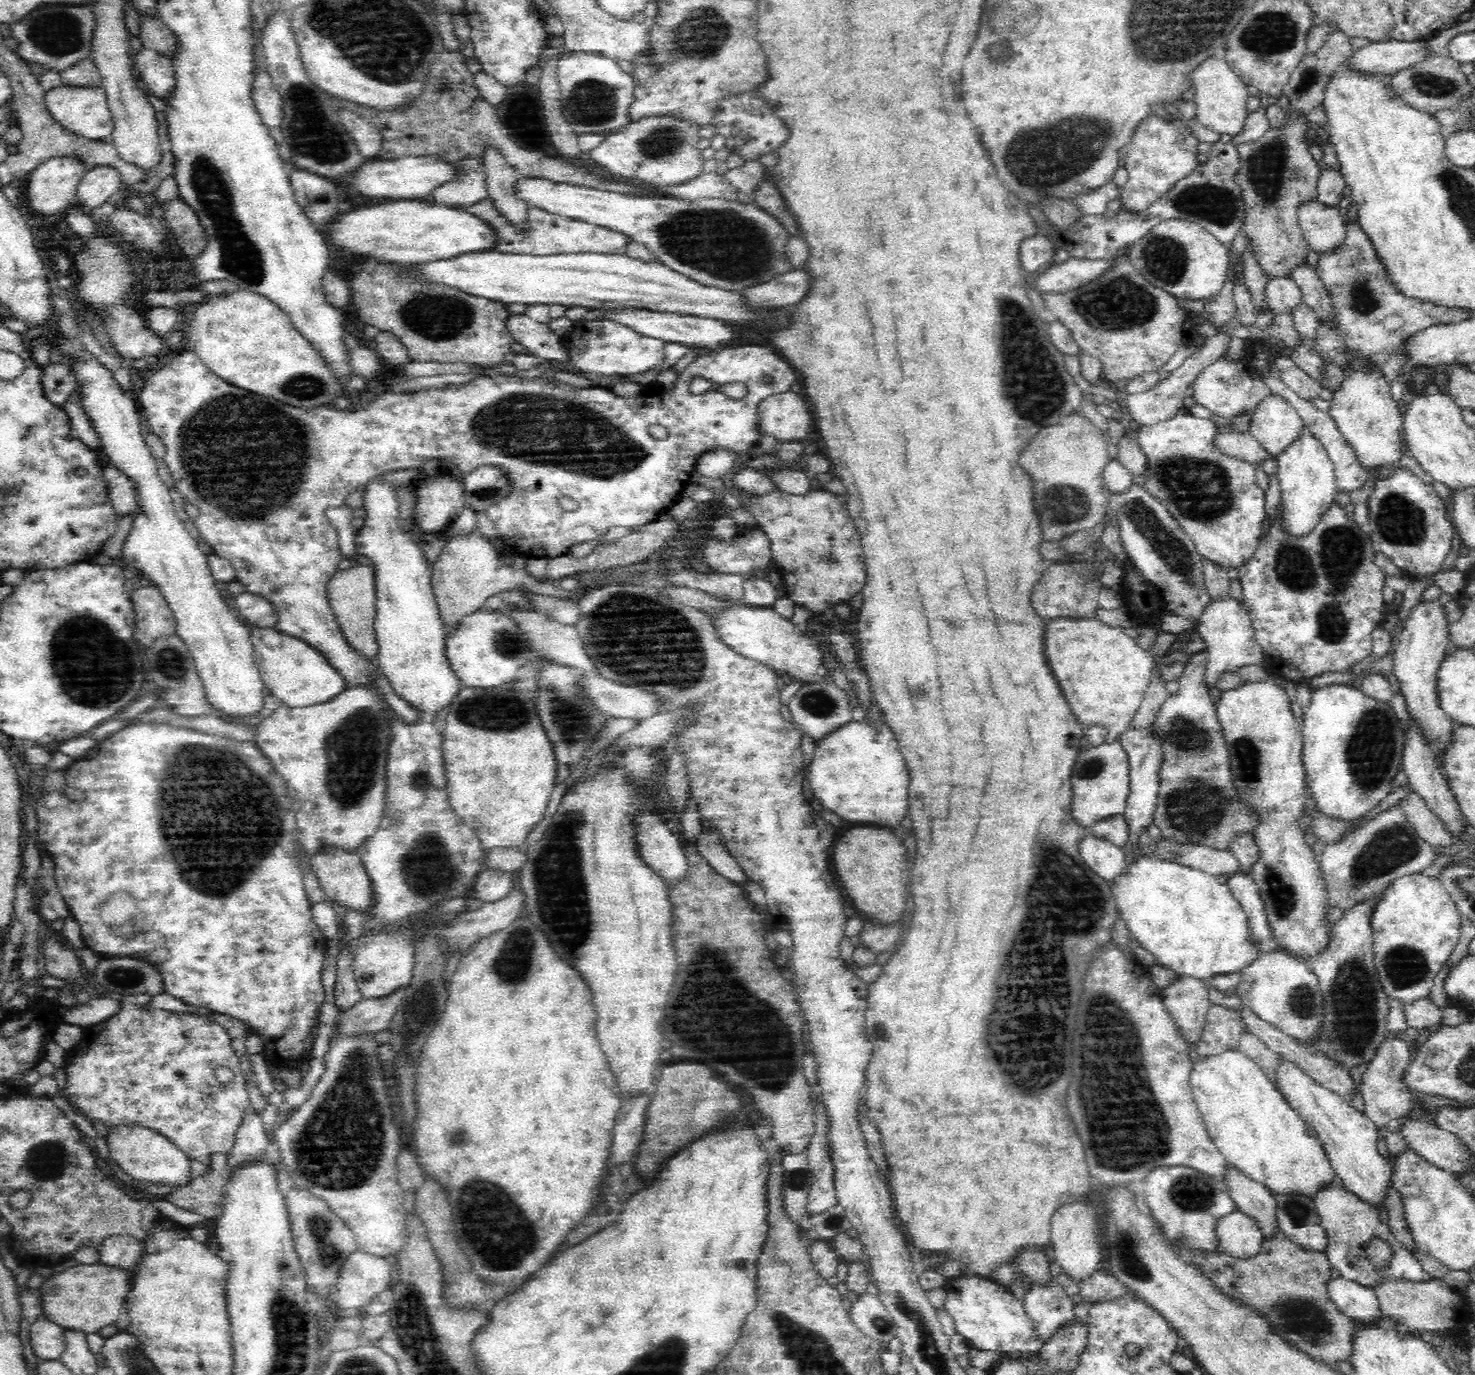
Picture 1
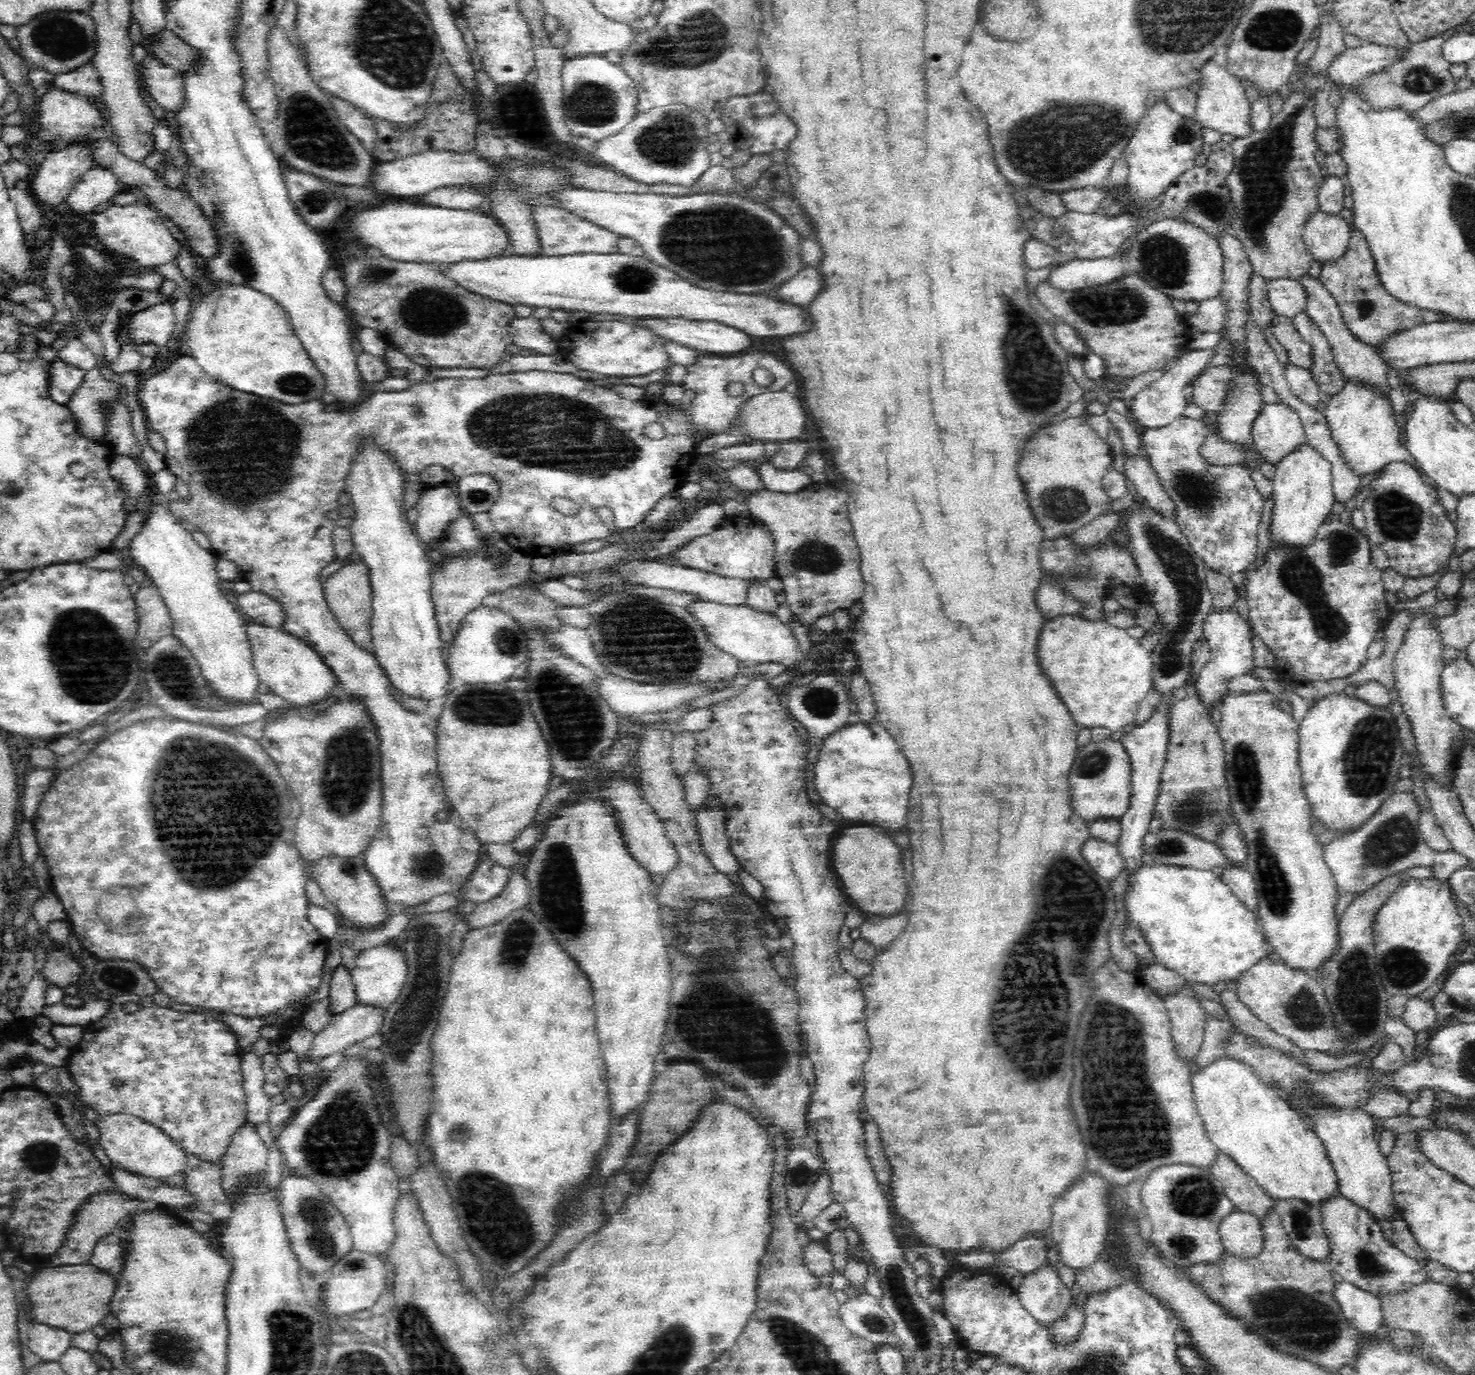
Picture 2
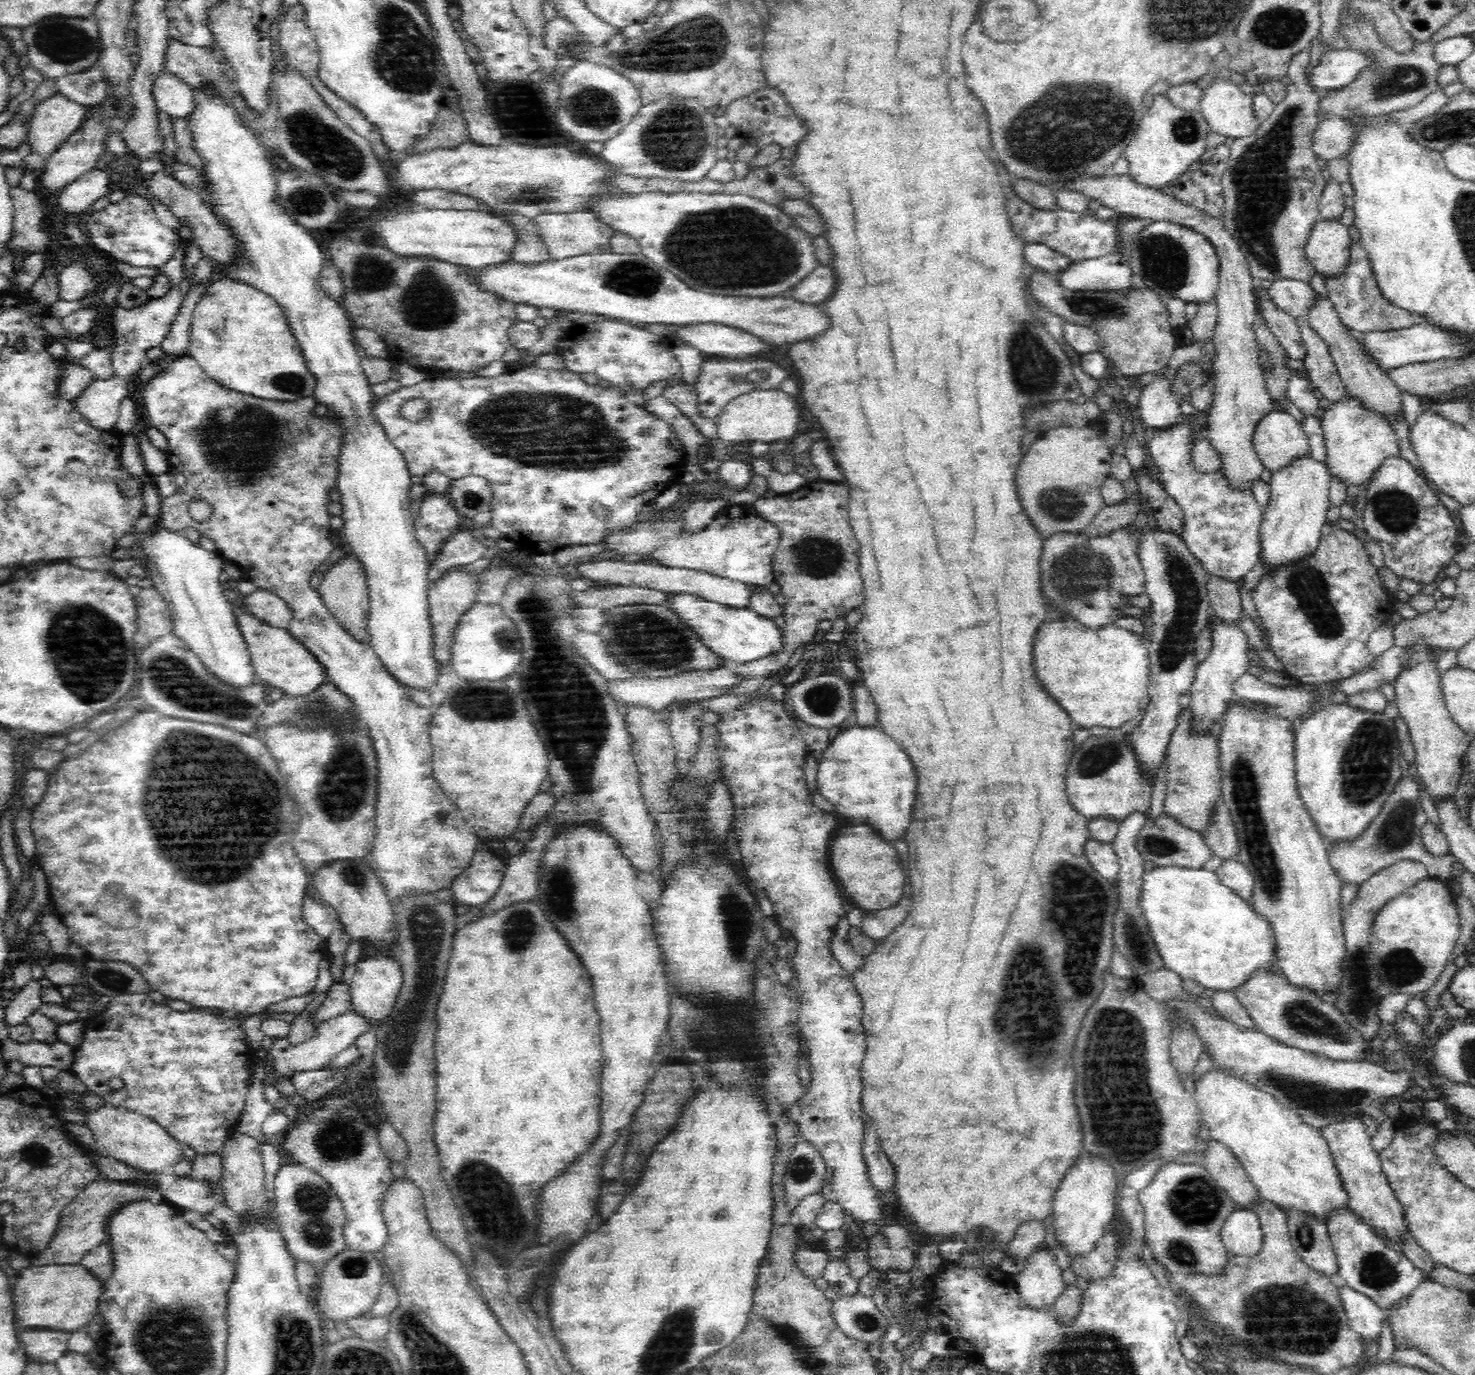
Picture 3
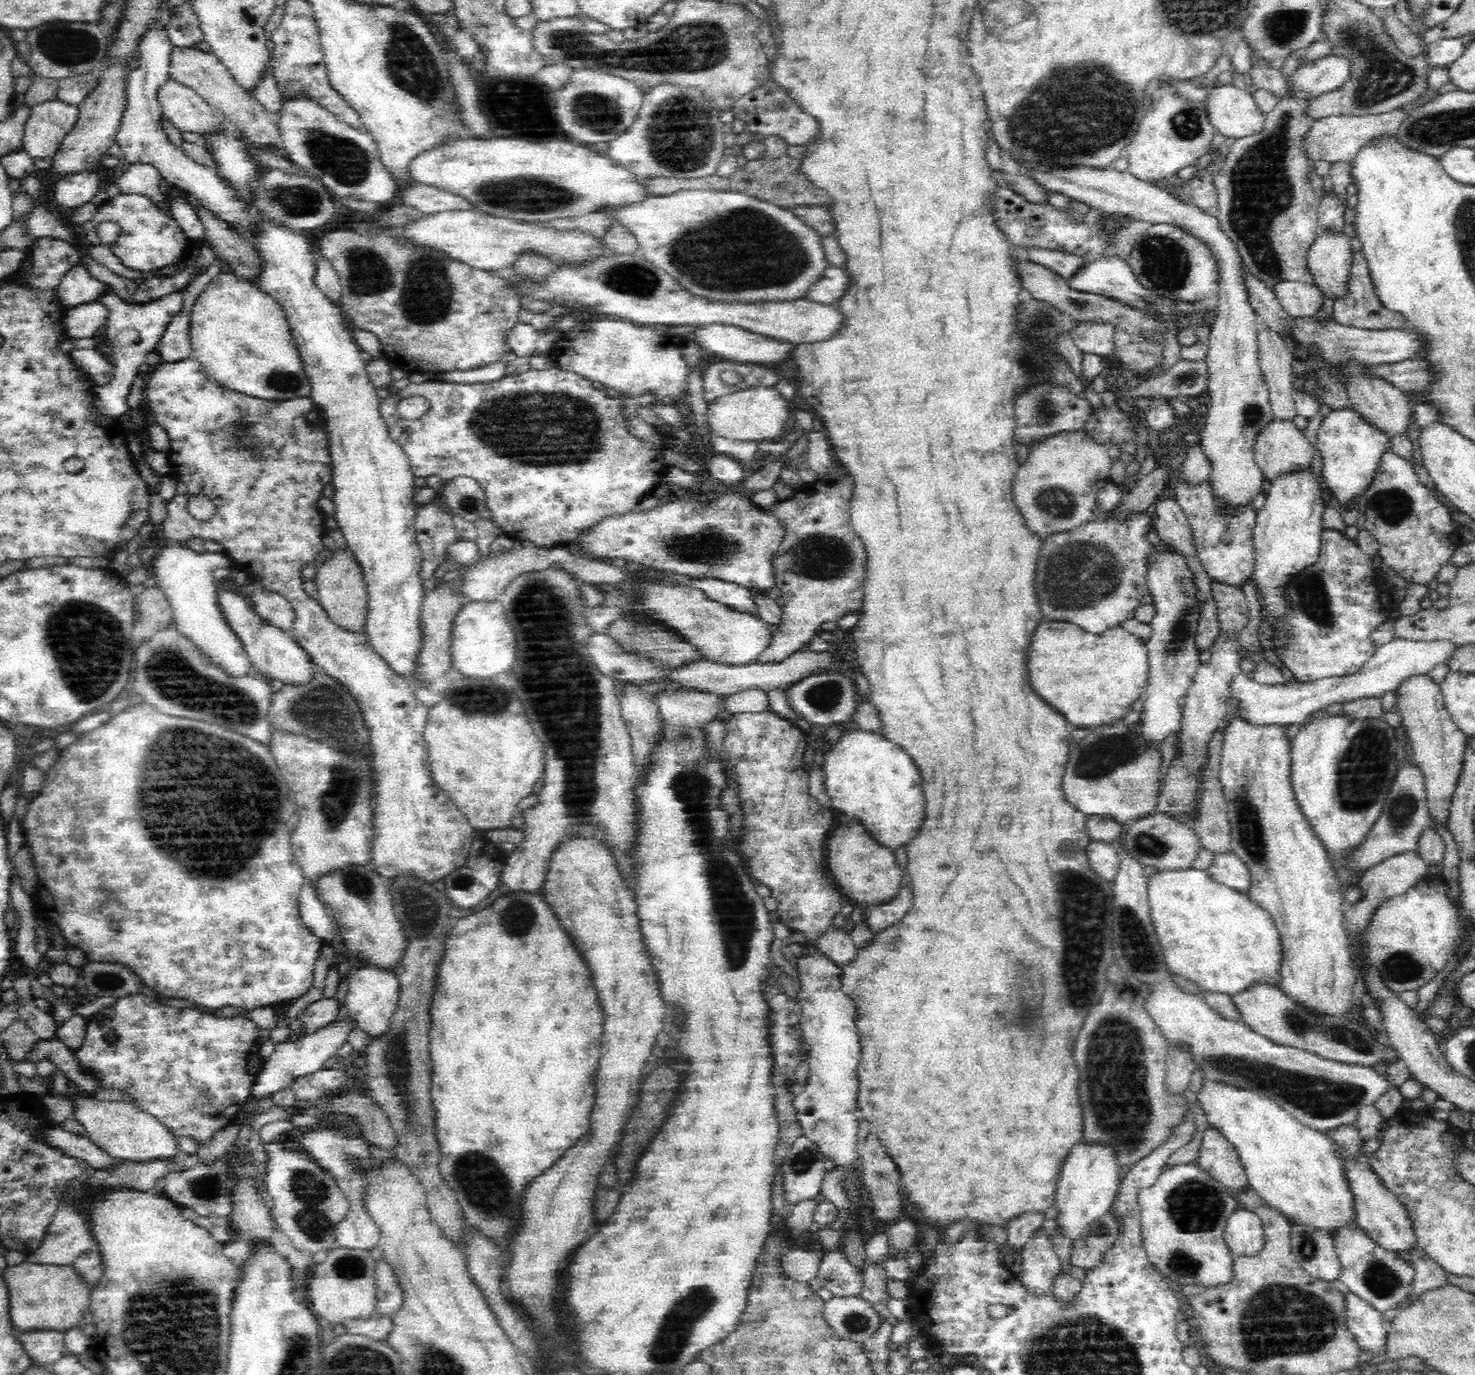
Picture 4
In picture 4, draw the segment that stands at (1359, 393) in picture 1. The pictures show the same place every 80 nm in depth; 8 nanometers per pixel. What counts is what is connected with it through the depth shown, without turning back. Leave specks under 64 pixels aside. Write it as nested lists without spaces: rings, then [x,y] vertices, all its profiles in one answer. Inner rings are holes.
[[[1355,409],[1331,410],[1324,415],[1317,430],[1315,448],[1322,460],[1321,476],[1329,492],[1336,499],[1337,508],[1349,508],[1351,499],[1368,490],[1381,456],[1388,450],[1390,438],[1375,426],[1369,425]]]

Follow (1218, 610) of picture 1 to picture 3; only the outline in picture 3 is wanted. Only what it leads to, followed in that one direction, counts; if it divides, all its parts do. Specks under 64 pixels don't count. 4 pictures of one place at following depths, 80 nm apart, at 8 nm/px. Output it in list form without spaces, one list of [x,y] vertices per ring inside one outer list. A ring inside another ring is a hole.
[[[1214,616],[1209,618],[1214,623],[1212,630],[1212,648],[1208,656],[1199,662],[1195,680],[1190,687],[1190,721],[1192,721],[1192,735],[1206,735],[1228,713],[1230,702],[1236,700],[1233,684],[1236,679],[1244,674],[1249,666],[1248,638],[1240,626],[1226,626]]]

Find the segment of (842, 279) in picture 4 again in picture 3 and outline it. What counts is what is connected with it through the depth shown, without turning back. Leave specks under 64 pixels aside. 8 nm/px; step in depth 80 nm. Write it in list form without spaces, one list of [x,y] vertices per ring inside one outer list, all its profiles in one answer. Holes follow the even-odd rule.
[[[820,265],[814,273],[805,278],[800,286],[789,292],[789,297],[820,305],[826,302],[826,298],[830,298],[830,294],[836,292],[839,286],[837,281],[836,270],[832,270],[832,266]]]

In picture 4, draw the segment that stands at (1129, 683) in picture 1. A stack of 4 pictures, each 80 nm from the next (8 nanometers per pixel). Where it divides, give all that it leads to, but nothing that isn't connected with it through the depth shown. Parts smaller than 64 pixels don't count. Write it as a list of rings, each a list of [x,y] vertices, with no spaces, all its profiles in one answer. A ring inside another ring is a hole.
[[[1044,620],[1032,636],[1028,648],[1028,682],[1030,688],[1054,710],[1058,710],[1071,727],[1086,729],[1088,726],[1116,724],[1130,713],[1130,703],[1144,697],[1149,675],[1149,652],[1146,642],[1116,626],[1104,634],[1094,634],[1066,621]]]

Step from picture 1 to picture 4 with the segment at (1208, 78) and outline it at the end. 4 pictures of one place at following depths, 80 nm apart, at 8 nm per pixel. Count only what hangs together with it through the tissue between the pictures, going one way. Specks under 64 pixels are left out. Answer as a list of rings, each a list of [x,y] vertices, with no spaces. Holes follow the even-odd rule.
[[[1231,84],[1211,87],[1205,102],[1210,122],[1226,137],[1239,139],[1264,130],[1267,113],[1246,89]]]

